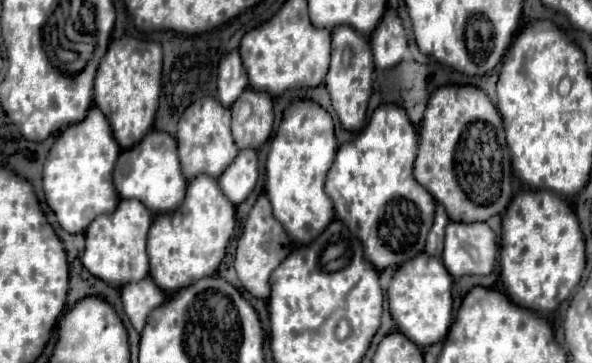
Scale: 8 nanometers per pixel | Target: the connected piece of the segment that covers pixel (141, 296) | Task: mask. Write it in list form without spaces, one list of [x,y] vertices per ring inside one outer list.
[[[150,276],[142,278],[142,282],[128,282],[122,288],[124,310],[138,332],[144,328],[148,314],[154,308],[158,308],[164,300],[166,300],[166,294],[156,286],[156,282]]]

